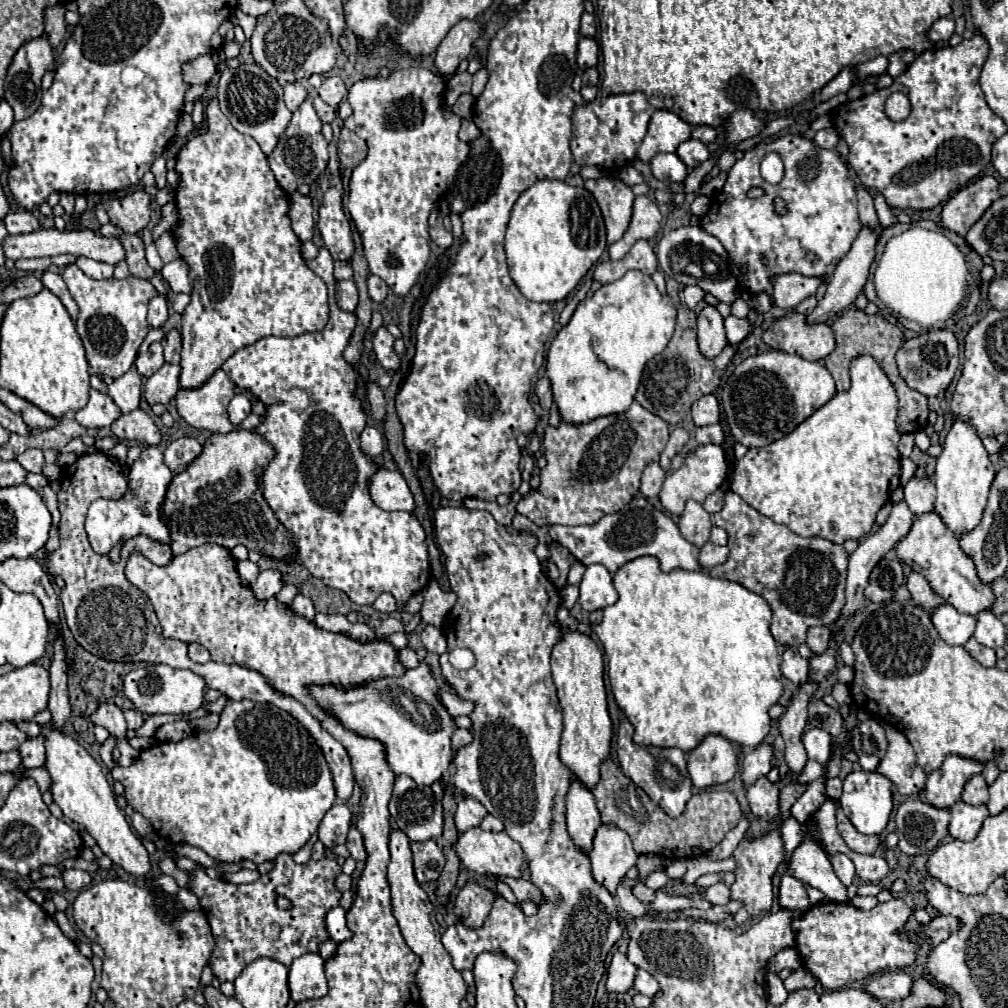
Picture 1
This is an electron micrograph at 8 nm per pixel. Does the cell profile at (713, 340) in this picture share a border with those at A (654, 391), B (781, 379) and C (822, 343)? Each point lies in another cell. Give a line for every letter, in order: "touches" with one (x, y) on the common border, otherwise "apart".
A: touches (699, 346)
B: apart
C: apart

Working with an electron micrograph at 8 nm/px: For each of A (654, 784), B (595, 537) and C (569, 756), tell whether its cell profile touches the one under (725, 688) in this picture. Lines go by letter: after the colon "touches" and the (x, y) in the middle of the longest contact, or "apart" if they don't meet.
A: touches (649, 745)
B: touches (659, 565)
C: touches (599, 644)

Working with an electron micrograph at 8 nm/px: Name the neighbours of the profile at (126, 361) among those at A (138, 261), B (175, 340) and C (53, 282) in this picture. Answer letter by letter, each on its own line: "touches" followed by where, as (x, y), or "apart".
A: touches (139, 277)
B: apart
C: touches (71, 295)

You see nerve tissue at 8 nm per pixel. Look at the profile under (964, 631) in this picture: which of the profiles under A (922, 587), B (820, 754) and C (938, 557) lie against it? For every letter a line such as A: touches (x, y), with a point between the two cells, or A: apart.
A: touches (937, 607)
B: apart
C: touches (959, 611)

